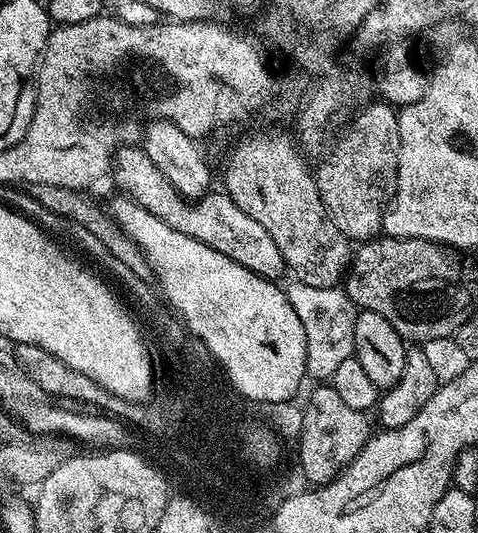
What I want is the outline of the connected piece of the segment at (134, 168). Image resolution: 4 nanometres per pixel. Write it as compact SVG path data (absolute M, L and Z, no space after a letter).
M123 145L114 152L112 160L112 175L118 178L118 183L122 186L121 194L125 198L131 199L133 203L140 204L152 217L158 217L164 221L164 225L170 225L176 229L176 233L184 233L220 253L224 257L232 257L244 269L256 273L260 277L271 281L281 280L283 273L287 270L284 257L281 256L279 246L272 239L271 234L264 225L250 217L239 205L233 203L226 193L214 195L207 193L201 199L187 201L179 191L152 165L150 158L138 145Z

